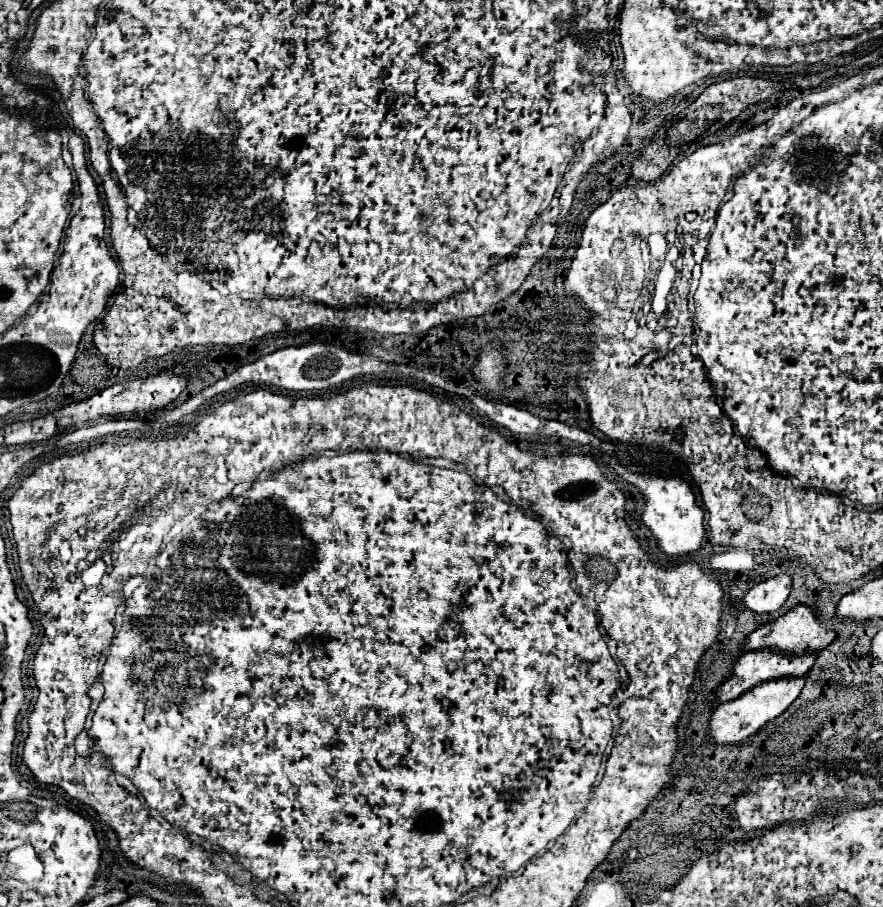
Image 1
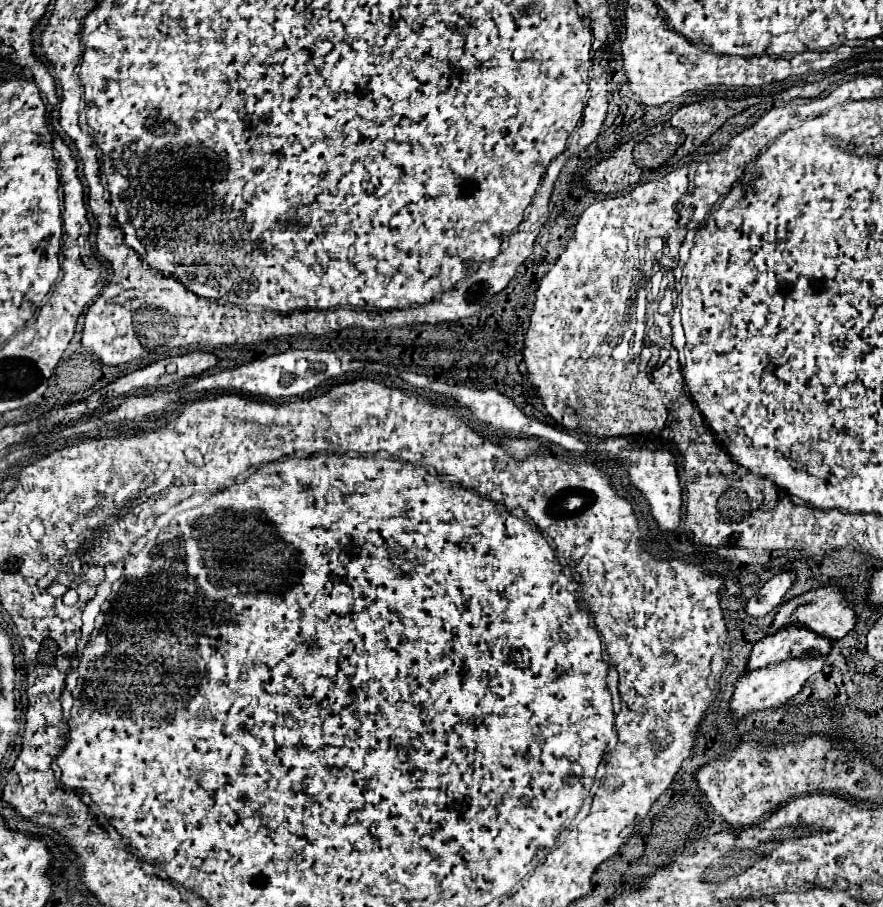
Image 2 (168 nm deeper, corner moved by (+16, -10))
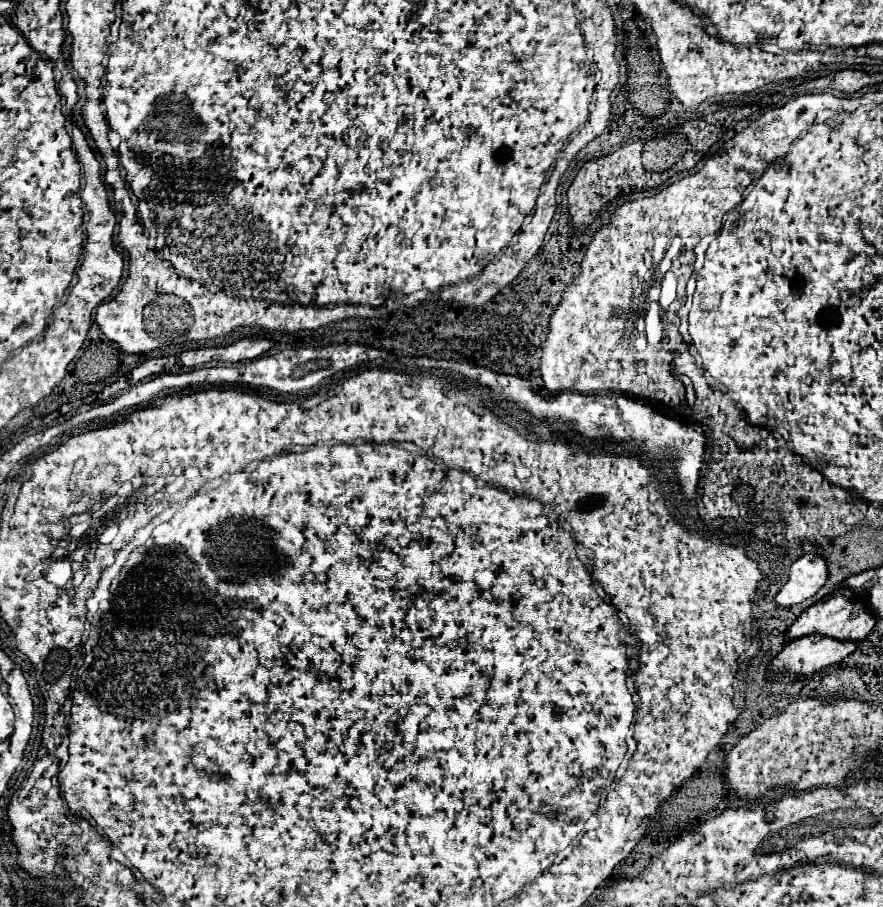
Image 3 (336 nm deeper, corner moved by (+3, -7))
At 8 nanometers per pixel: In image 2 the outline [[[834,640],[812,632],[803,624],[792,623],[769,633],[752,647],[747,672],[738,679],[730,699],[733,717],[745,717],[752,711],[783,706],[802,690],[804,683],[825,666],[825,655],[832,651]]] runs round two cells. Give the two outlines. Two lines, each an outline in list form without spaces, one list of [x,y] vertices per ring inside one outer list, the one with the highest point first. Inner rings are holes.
[[[792,623],[769,633],[752,647],[747,671],[765,668],[768,664],[782,662],[789,658],[804,657],[809,651],[823,655],[832,651],[834,640],[812,632],[803,624]]]
[[[809,651],[804,657],[789,658],[778,663],[768,664],[765,668],[749,670],[738,679],[734,695],[730,699],[730,710],[733,717],[745,717],[752,711],[771,709],[783,706],[802,690],[804,683],[825,666],[825,655],[817,651]]]

